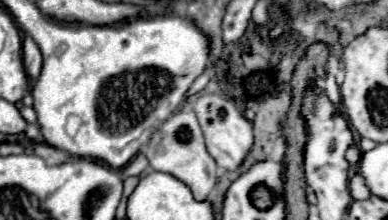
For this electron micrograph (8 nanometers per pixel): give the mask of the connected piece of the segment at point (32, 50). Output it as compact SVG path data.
M25 37L25 41L23 41L23 61L25 61L25 71L27 71L29 79L37 81L41 75L43 59L41 59L39 47L35 45L35 41L31 37Z

